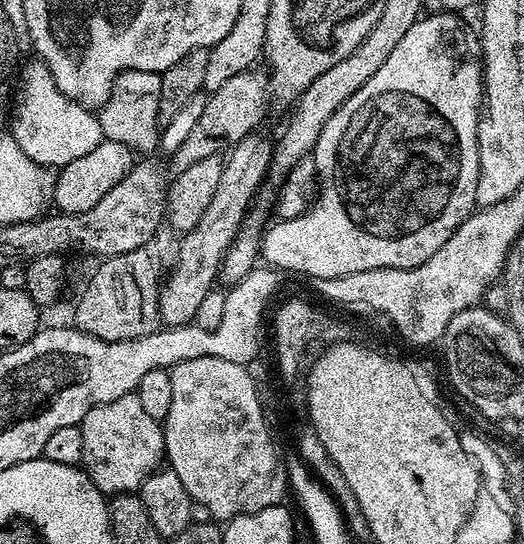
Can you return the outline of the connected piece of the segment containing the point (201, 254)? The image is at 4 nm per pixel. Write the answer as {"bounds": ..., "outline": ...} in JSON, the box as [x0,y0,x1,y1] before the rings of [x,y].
{"bounds":[157,133,274,327],"outline":[[[254,133],[243,137],[243,141],[236,143],[224,156],[219,173],[219,185],[215,185],[215,194],[212,195],[203,217],[199,217],[199,225],[195,225],[195,229],[186,231],[180,236],[181,244],[177,247],[177,260],[174,261],[173,268],[169,271],[169,284],[166,287],[164,284],[160,288],[157,300],[157,314],[160,322],[166,327],[181,327],[185,323],[192,323],[195,313],[199,313],[199,304],[203,301],[203,297],[207,297],[207,293],[214,290],[215,284],[218,282],[223,257],[227,253],[231,241],[239,233],[245,220],[245,214],[256,200],[258,191],[269,178],[274,140],[261,134]]]}

